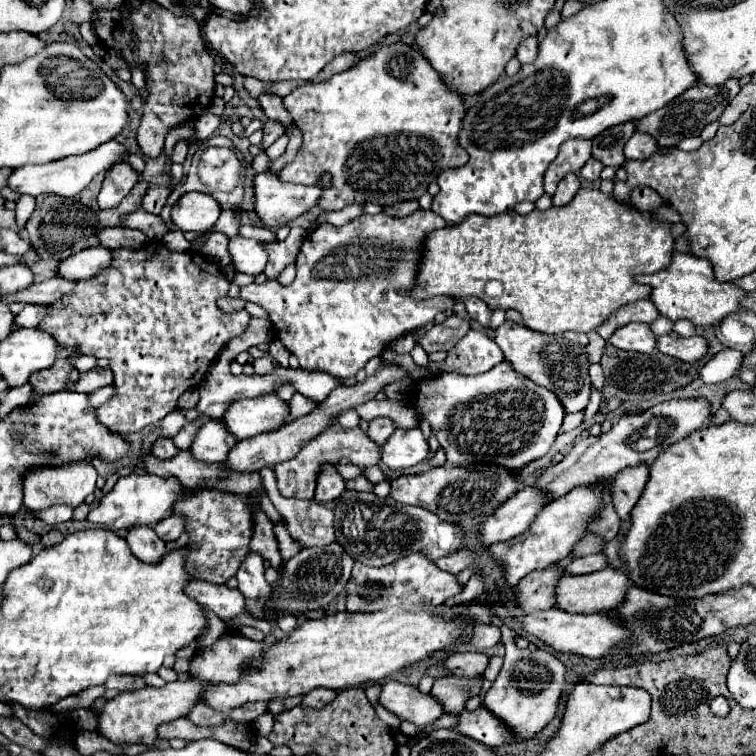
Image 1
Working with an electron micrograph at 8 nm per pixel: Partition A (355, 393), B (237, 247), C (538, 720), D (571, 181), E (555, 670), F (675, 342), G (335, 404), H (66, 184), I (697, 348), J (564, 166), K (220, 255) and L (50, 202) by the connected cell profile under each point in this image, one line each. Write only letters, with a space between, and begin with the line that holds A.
A G
B
C E
D
F I
H
J
K
L

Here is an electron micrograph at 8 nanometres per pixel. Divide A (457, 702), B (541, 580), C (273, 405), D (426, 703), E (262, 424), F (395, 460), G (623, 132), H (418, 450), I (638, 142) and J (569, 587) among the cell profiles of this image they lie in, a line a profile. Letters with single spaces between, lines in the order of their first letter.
A
B
C E
D
F H
G
I
J

